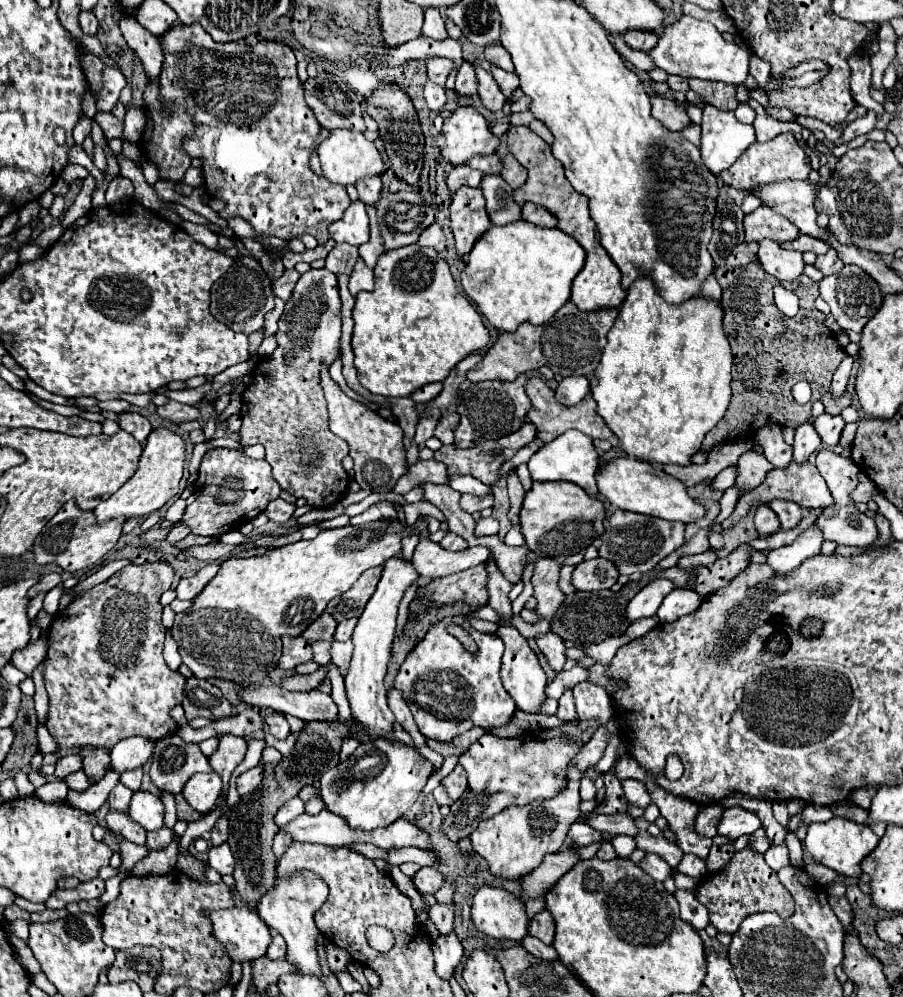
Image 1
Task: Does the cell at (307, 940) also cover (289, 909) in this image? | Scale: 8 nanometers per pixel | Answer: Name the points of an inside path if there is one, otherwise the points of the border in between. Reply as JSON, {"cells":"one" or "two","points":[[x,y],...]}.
{"cells":"one","points":[[299,926]]}

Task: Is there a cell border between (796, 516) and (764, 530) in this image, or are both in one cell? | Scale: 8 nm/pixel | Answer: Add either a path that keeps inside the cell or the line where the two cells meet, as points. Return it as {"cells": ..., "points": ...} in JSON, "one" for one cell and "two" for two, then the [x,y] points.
{"cells":"two","points":[[768,504],[768,506],[770,506],[770,508],[778,515],[778,518],[780,519],[781,529]]}

